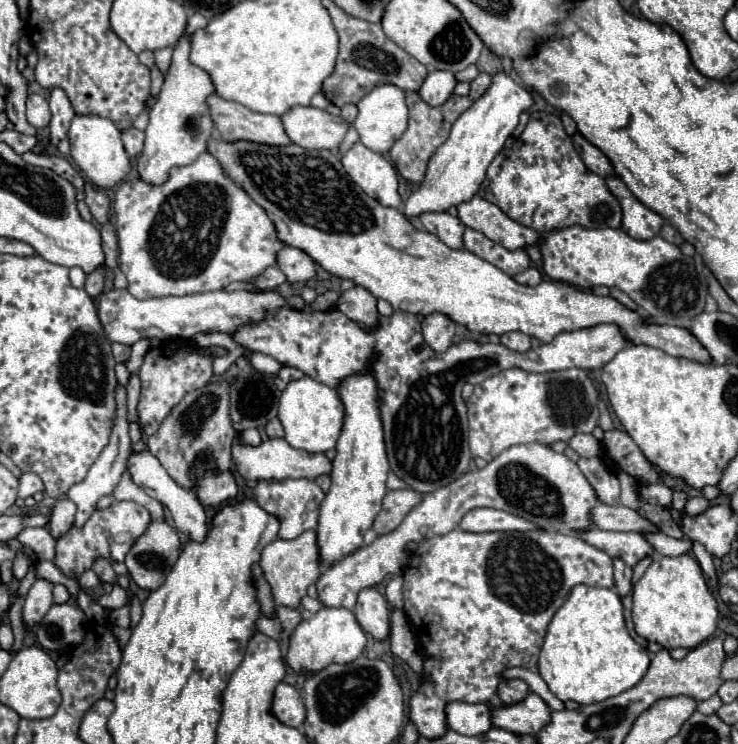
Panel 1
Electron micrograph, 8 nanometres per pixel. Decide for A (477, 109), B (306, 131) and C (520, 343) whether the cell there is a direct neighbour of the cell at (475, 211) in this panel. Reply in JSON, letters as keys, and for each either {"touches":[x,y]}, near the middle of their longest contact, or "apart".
{"A":{"touches":[466,200]},"B":"apart","C":"apart"}

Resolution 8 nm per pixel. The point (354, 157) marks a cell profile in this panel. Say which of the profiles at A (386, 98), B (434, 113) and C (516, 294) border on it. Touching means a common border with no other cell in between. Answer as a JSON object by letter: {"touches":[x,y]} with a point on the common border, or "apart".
{"A":{"touches":[372,149]},"B":{"touches":[394,167]},"C":{"touches":[362,188]}}

